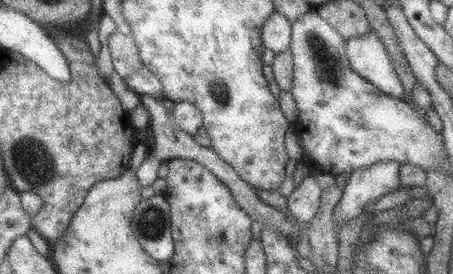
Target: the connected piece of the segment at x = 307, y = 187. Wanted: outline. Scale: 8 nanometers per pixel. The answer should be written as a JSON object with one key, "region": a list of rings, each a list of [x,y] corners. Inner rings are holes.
{"region":[[[312,171],[286,197],[291,216],[295,216],[298,222],[310,221],[319,208],[321,193],[322,190],[315,182],[315,174]]]}

